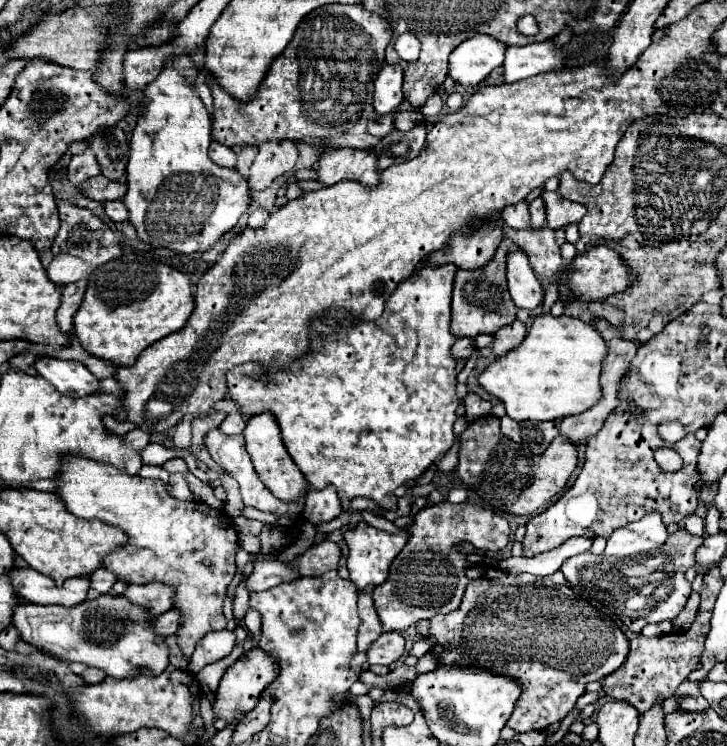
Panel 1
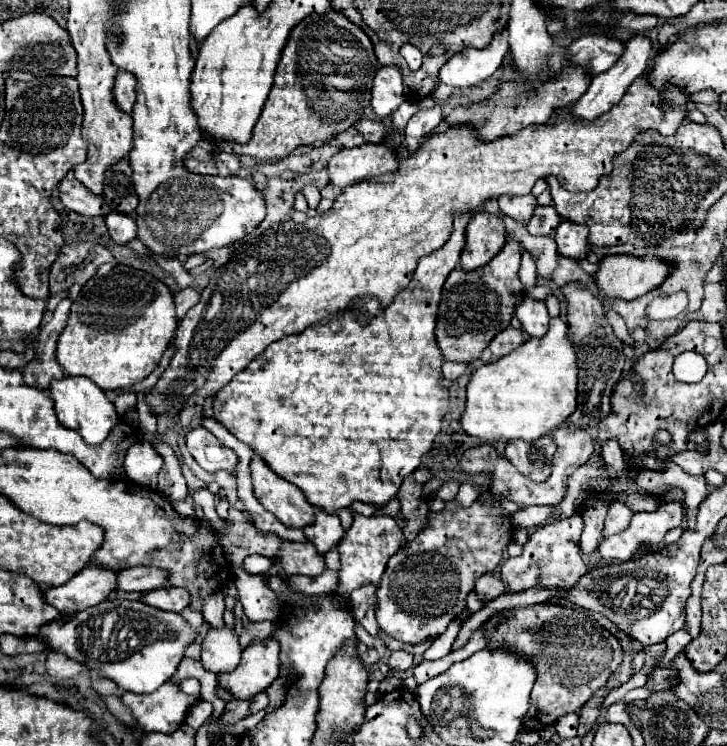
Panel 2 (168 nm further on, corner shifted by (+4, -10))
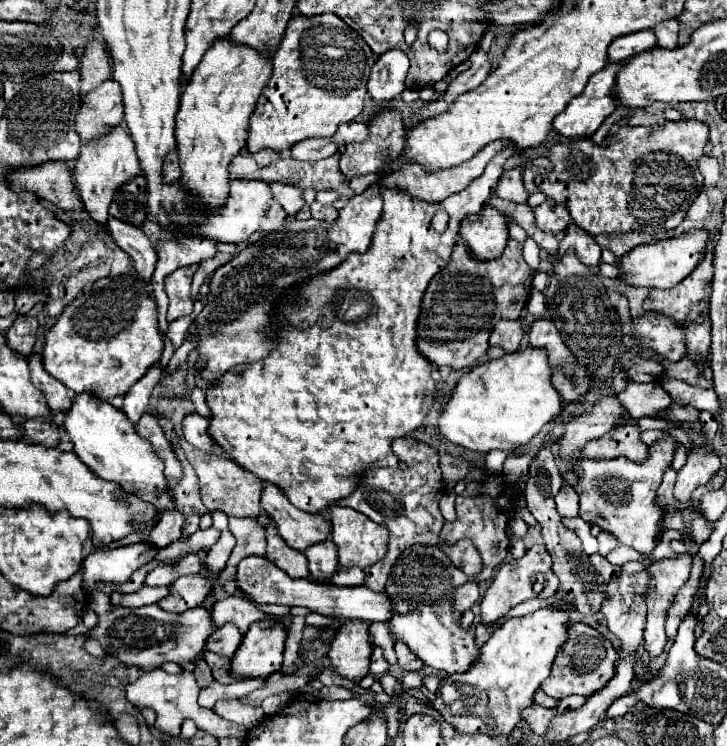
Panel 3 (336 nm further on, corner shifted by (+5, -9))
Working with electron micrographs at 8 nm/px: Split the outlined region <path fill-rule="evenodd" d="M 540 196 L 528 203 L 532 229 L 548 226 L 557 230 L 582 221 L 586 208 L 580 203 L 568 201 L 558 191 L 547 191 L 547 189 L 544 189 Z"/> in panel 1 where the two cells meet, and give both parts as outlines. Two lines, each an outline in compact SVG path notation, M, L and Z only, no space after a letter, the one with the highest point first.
M543 190L540 200L545 202L546 226L557 230L569 224L579 224L585 215L586 208L580 203L568 201L558 191Z
M540 198L528 203L530 213L530 226L532 229L539 229L546 226L545 202Z

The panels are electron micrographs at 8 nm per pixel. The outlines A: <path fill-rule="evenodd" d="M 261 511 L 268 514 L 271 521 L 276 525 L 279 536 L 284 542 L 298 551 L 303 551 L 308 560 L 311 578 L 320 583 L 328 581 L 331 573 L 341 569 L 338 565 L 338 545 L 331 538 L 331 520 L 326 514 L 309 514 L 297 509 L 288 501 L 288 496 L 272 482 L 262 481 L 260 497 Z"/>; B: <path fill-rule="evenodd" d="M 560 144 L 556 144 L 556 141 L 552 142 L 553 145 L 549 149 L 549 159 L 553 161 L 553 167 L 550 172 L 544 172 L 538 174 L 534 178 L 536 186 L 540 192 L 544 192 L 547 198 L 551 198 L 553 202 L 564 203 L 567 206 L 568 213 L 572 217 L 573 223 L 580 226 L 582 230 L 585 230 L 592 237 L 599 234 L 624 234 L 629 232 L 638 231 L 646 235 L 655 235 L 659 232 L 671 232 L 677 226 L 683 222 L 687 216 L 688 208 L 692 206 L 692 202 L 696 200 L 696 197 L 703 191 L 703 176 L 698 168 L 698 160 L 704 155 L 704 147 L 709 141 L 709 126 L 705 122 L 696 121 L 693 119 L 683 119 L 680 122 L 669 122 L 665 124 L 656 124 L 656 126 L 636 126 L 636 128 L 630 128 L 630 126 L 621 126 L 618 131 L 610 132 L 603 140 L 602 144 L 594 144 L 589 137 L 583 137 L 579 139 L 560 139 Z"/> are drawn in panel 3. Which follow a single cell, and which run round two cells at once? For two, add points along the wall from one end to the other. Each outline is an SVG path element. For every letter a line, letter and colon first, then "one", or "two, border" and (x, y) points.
A: two, border (330, 537), (328, 536), (312, 543), (303, 551)
B: one

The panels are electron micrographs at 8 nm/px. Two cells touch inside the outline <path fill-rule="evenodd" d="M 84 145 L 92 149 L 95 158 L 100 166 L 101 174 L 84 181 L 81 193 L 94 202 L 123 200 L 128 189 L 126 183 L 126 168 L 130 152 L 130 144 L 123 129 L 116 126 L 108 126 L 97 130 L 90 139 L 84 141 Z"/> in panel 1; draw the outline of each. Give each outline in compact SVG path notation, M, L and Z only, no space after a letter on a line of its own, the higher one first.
M119 125L97 130L84 145L95 154L101 174L113 181L126 180L130 144Z
M100 174L84 181L81 193L94 202L123 200L128 189L126 180L113 181Z

